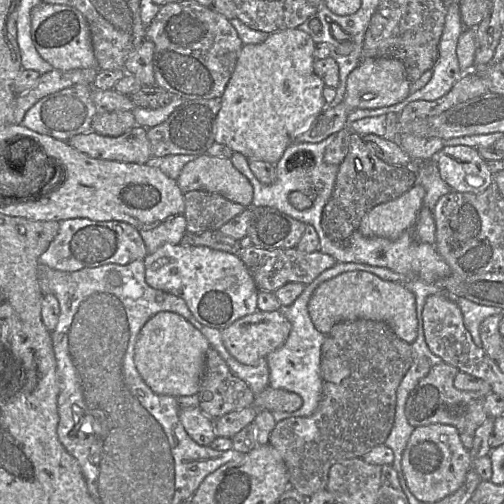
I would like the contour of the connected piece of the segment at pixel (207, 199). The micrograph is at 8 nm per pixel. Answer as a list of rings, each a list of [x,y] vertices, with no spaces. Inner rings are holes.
[[[202,190],[184,193],[184,204],[188,233],[218,230],[246,208],[218,193]]]

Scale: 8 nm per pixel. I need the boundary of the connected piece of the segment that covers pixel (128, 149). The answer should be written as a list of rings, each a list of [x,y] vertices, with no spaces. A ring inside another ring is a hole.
[[[139,125],[117,137],[102,136],[93,130],[67,141],[76,150],[94,159],[146,164],[152,159],[147,129]]]

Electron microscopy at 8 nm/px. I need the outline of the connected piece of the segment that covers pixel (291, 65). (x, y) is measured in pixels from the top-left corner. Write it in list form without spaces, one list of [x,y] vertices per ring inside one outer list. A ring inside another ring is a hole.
[[[299,28],[271,33],[260,44],[243,44],[235,69],[221,97],[221,108],[215,121],[215,142],[228,146],[247,159],[275,165],[296,135],[326,107],[323,97],[325,84],[314,71],[315,46],[312,37]]]

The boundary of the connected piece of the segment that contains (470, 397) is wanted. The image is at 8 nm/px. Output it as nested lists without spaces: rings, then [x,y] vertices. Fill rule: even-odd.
[[[444,362],[431,368],[410,392],[405,403],[405,416],[414,428],[430,424],[446,424],[455,427],[467,450],[474,443],[475,432],[488,418],[484,410],[485,396],[477,392],[462,391],[455,387],[454,380],[459,370]]]

